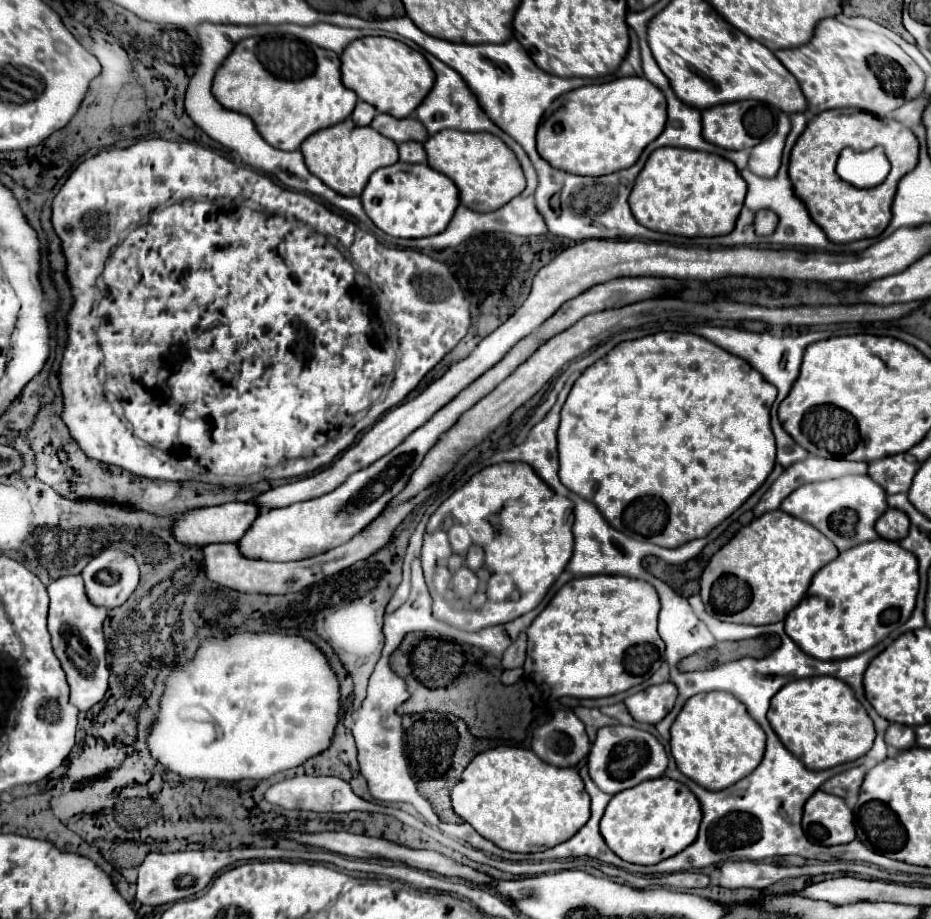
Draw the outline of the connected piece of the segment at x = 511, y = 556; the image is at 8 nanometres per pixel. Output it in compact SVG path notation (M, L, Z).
M497 463L481 469L447 497L427 523L421 563L433 597L435 617L463 631L479 631L531 611L541 603L551 583L571 559L571 527L573 503L557 495L527 463Z

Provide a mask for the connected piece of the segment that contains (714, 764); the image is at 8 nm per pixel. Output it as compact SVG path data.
M725 691L693 695L671 727L671 755L677 769L707 791L721 791L749 775L763 759L765 733L741 701Z

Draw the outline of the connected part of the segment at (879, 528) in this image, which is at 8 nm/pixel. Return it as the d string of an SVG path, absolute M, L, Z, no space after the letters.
M887 509L875 523L875 531L889 541L901 541L909 531L909 517L899 509Z

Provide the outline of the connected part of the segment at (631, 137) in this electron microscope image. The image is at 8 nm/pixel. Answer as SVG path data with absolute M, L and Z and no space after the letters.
M621 77L603 85L587 85L563 93L545 111L537 129L537 151L551 165L575 175L609 175L635 165L643 149L659 137L667 123L667 101L659 87L645 77Z

